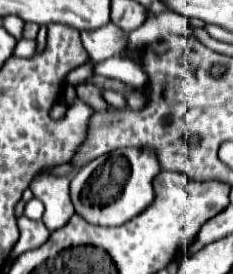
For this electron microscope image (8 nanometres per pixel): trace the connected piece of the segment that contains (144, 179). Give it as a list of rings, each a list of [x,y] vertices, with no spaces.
[[[124,147],[84,165],[70,181],[70,197],[78,215],[94,225],[122,225],[142,213],[154,199],[152,179],[160,173],[154,151]]]

